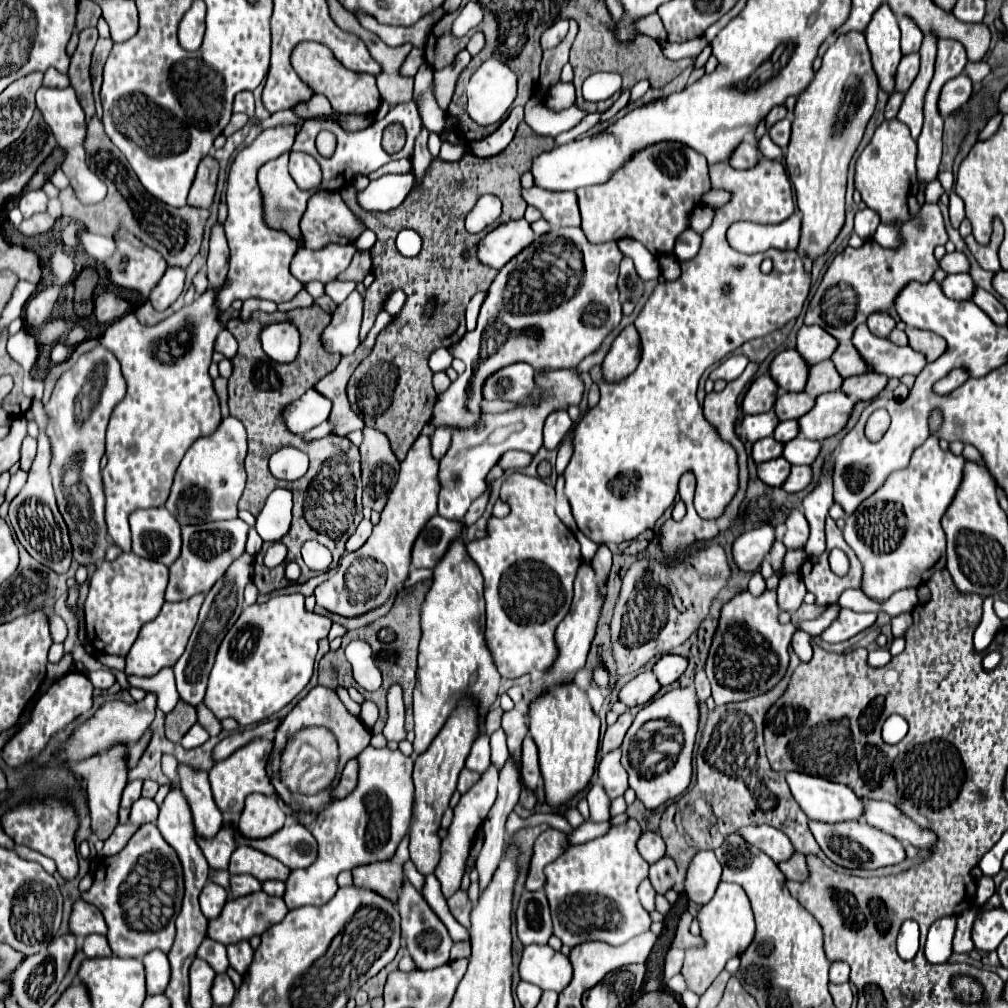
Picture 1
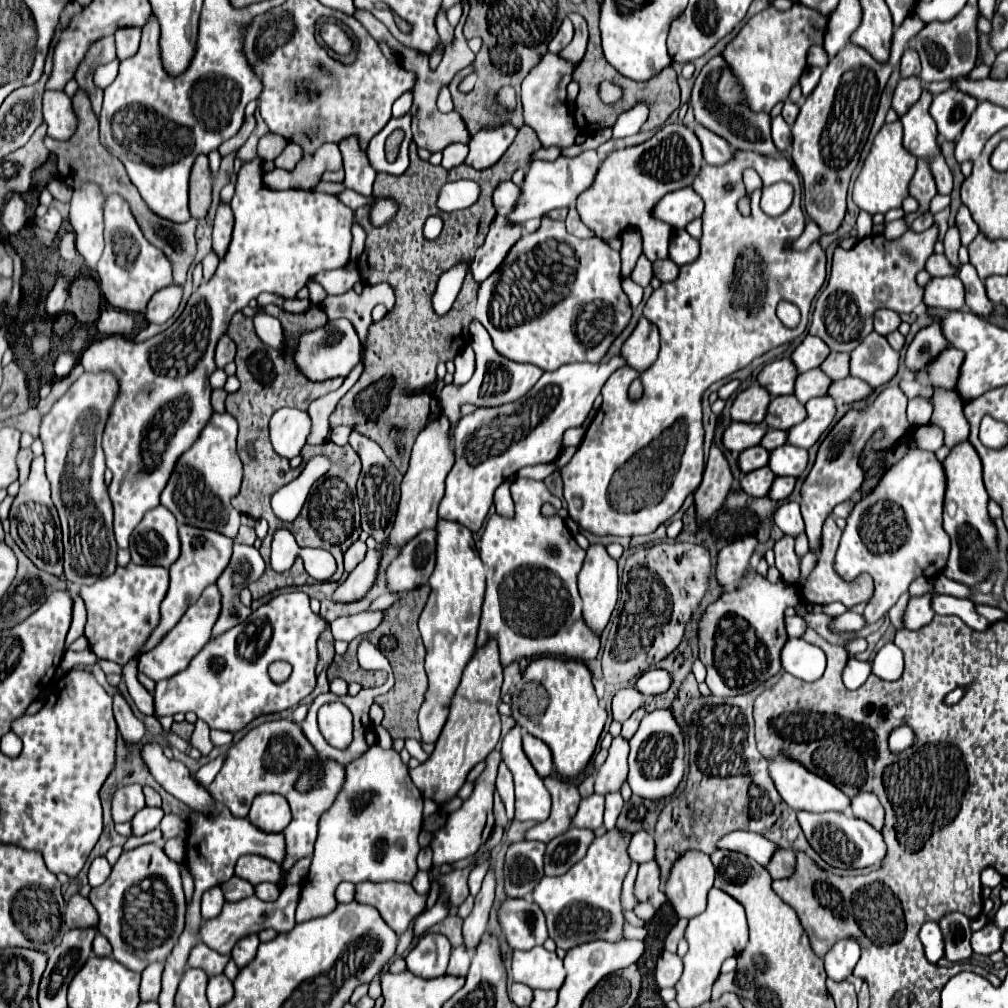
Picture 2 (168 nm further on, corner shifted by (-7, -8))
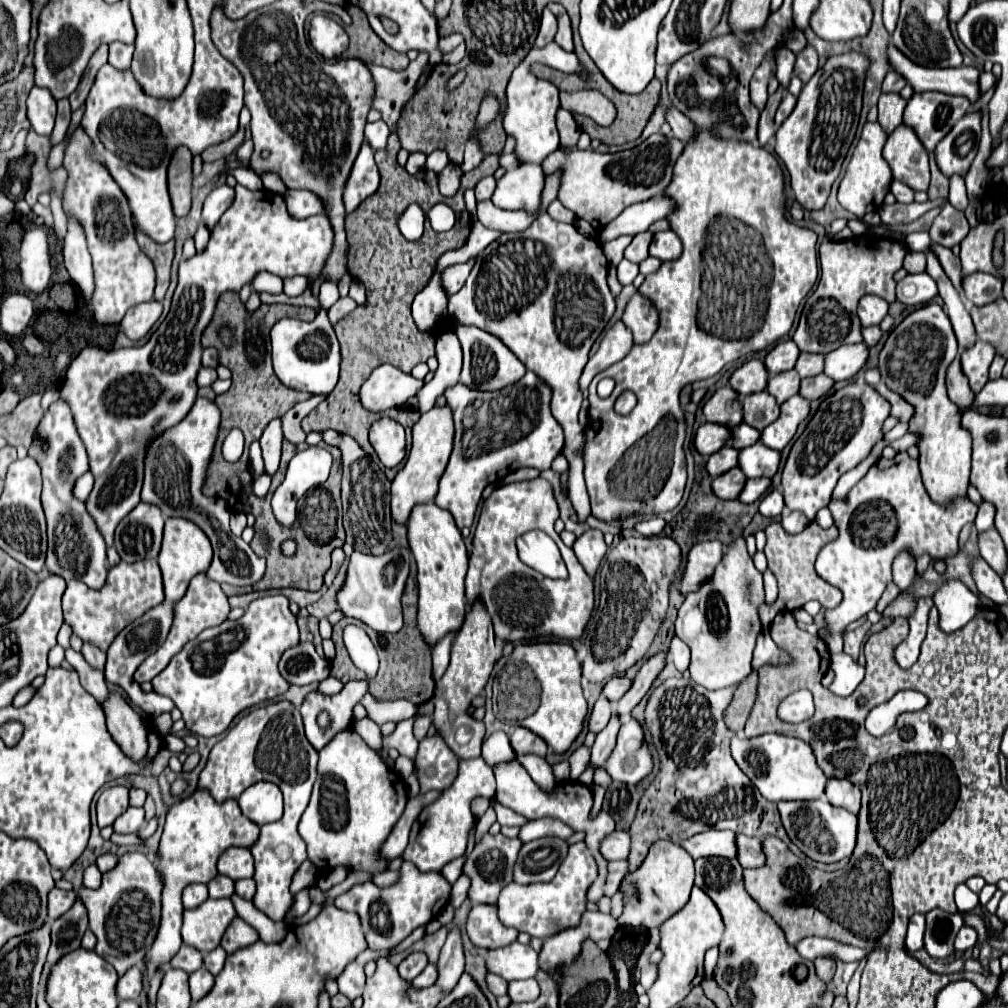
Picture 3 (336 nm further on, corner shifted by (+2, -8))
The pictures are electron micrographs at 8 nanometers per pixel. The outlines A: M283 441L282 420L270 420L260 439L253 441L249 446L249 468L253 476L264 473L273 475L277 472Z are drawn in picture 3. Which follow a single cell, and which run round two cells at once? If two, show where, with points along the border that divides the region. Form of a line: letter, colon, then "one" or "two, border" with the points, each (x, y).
A: two, border (258, 440), (264, 464), (263, 470), (265, 472)

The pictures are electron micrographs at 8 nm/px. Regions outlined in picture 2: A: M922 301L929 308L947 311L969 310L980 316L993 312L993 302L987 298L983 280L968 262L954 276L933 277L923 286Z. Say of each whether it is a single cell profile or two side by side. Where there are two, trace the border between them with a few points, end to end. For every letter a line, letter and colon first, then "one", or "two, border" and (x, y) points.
A: two, border (956, 274), (963, 285), (964, 306), (966, 308)

